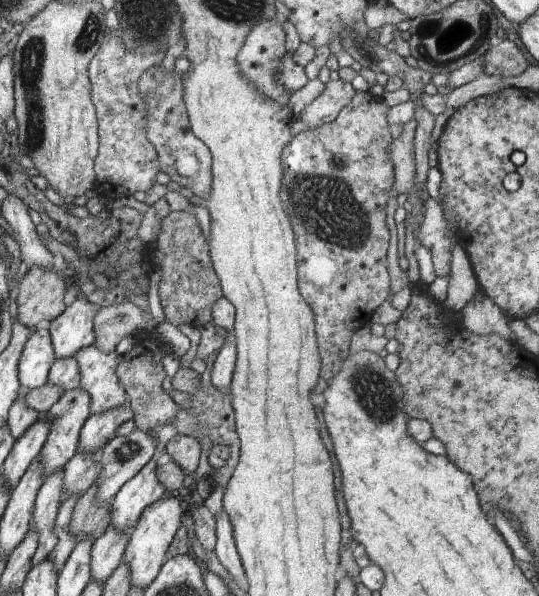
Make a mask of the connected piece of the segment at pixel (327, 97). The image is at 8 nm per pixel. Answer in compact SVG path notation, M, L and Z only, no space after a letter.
M331 80L325 85L323 93L310 105L306 105L298 117L298 120L304 122L310 130L338 118L339 112L355 95L352 84L346 80Z

